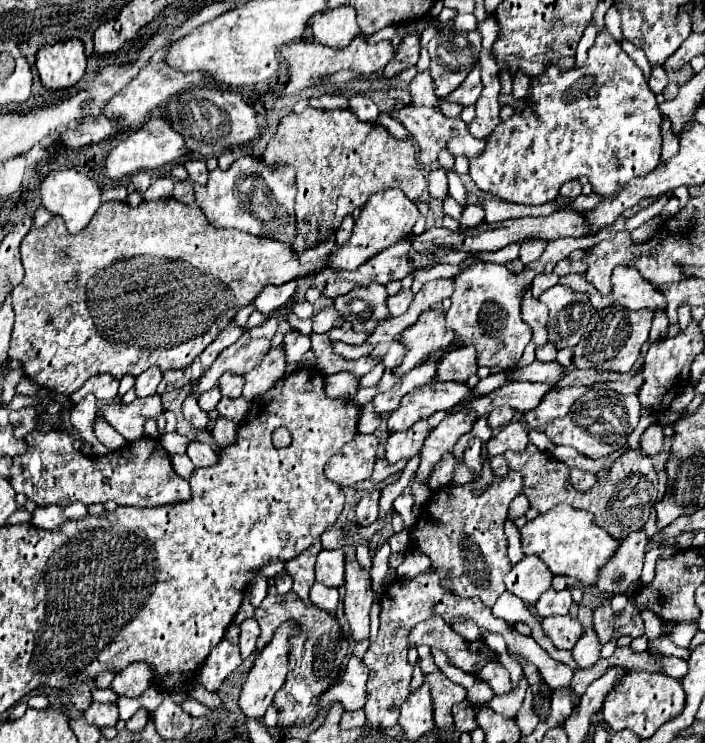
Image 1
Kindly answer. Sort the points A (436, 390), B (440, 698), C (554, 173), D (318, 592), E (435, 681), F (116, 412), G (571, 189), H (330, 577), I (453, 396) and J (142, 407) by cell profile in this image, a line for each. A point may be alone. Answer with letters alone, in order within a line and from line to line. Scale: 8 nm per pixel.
A I
B E
C
D
F J
G
H

